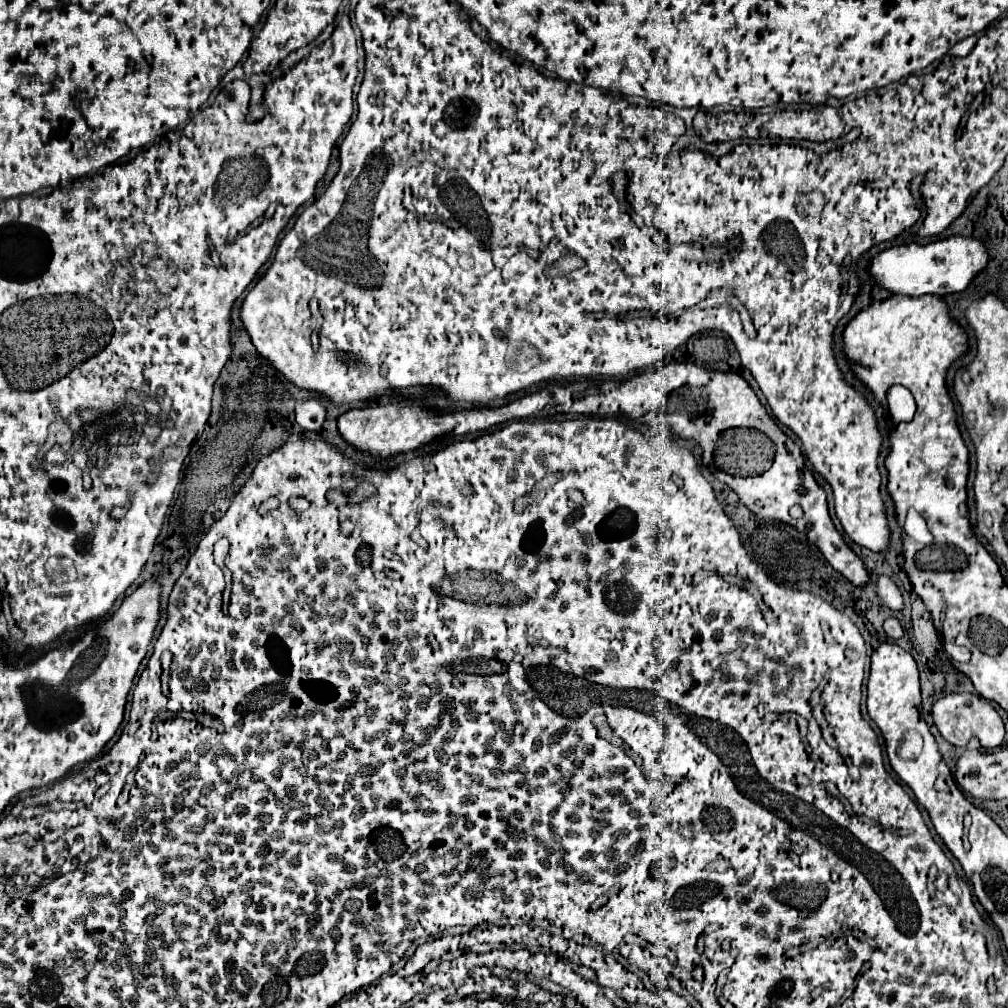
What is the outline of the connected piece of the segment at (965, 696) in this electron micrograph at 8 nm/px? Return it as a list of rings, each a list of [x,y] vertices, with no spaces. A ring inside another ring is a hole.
[[[950,693],[942,699],[938,699],[932,705],[932,717],[942,733],[942,737],[955,747],[966,748],[966,743],[970,741],[972,735],[976,735],[986,749],[995,749],[1004,741],[1005,726],[998,711],[990,705],[988,699],[974,695],[974,693]]]

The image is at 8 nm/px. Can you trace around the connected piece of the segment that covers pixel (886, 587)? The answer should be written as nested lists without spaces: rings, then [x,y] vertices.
[[[878,575],[876,577],[876,595],[892,611],[900,611],[902,605],[904,605],[902,595],[900,595],[900,589],[896,587],[896,583],[888,575]]]

